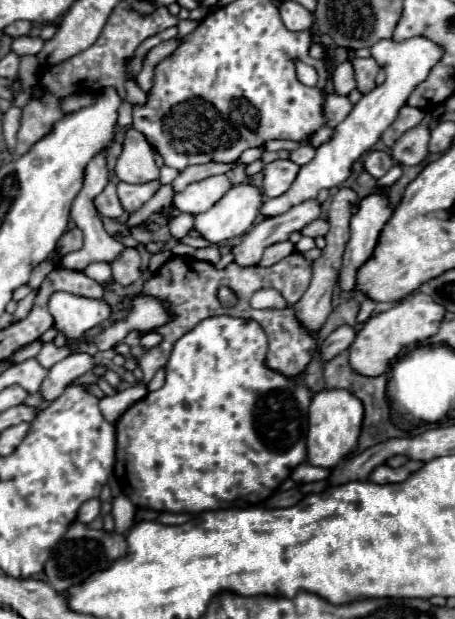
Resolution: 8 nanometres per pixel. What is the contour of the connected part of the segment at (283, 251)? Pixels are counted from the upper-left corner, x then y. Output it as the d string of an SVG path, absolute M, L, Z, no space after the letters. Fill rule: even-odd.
M281 241L281 243L275 243L271 247L265 249L261 261L257 263L259 267L271 267L275 263L279 263L281 259L285 259L287 255L291 255L295 251L295 245L291 241Z

